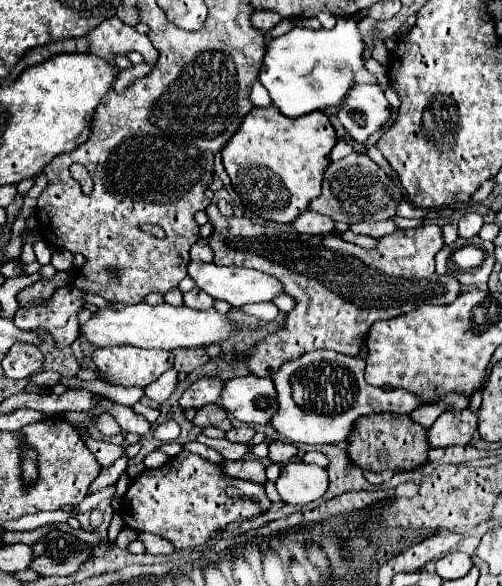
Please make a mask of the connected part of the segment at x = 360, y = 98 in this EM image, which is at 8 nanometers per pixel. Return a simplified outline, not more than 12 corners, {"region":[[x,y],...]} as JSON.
{"region":[[355,83],[337,113],[357,143],[381,129],[391,105],[377,83]]}

